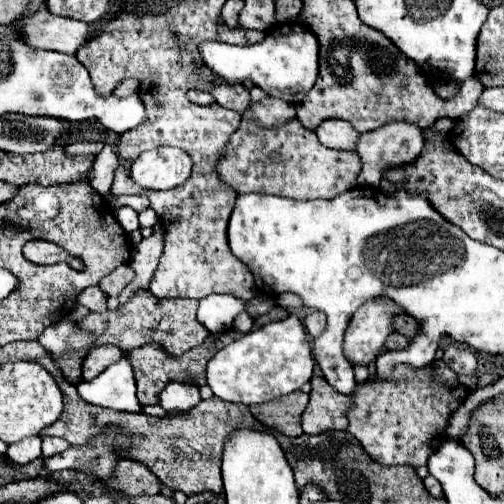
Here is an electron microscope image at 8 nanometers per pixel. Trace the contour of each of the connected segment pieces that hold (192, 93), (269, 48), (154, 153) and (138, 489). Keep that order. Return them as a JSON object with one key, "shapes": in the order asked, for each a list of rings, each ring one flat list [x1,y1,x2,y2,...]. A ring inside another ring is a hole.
{"shapes":[[[189,90,187,96,189,96,191,102,195,102,195,104,199,104,199,106,211,106,211,104,215,104,215,98,211,96,211,92,203,92,203,90]],[[285,22,273,26,265,40,253,46,231,46,217,40,203,40,199,44,199,54,207,68,227,82,247,82,251,80,265,94,278,97,293,105,299,104,313,88,317,80,317,62,319,62,319,42,309,28,299,22]],[[159,146,143,152,131,164,131,178,143,188,171,190,191,176,191,156,175,146]],[[121,460,117,464,115,480,107,480,113,490,123,492,125,496,137,494,161,494,159,478,137,460]]]}

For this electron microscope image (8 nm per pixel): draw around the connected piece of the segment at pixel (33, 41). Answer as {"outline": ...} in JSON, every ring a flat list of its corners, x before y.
{"outline":[[45,6,31,18,19,24,23,38,33,48,55,50,75,56,77,50,89,42,89,24,73,18,53,16]]}

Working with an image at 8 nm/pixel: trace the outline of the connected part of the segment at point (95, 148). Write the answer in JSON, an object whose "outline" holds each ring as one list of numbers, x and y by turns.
{"outline":[[79,140,79,142,73,142,69,144,67,152,69,154,99,154,103,150,103,142,87,142,87,140]]}

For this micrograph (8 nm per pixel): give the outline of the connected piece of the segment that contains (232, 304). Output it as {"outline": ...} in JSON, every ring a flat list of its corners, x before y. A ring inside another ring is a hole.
{"outline":[[209,294,199,300,197,308,197,320,209,330,209,332,223,332,229,330,235,316,243,312,245,302,229,296,229,294]]}

